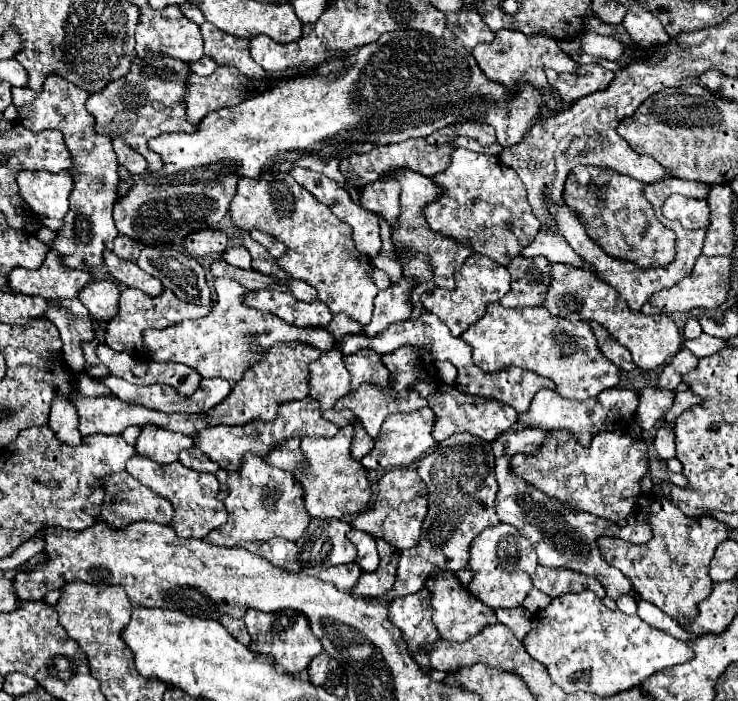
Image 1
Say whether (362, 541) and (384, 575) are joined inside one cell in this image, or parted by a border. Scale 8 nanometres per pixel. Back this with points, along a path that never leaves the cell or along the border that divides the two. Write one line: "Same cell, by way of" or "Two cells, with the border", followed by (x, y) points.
Two cells, with the border (362, 573), (374, 572), (379, 567), (380, 556), (377, 550), (376, 539)

